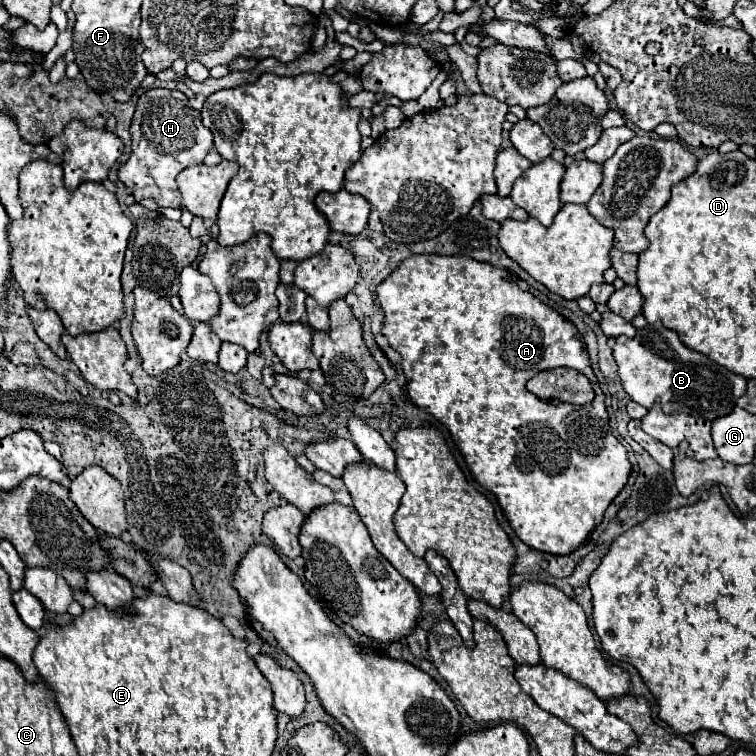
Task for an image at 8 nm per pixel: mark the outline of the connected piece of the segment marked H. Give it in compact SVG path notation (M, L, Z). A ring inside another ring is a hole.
M146 90L138 98L136 114L130 124L132 156L120 168L118 178L132 192L134 200L152 198L158 206L182 208L176 174L192 164L202 164L204 156L214 148L212 132L202 124L200 112L188 106L188 98L180 90Z

